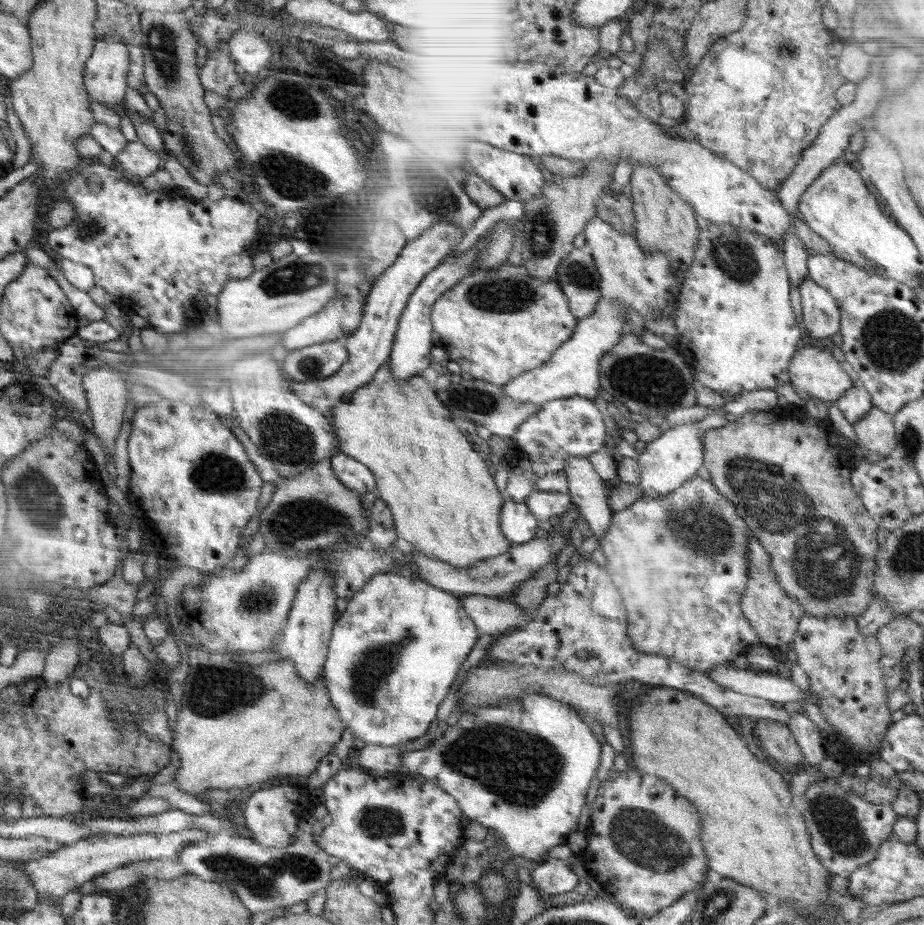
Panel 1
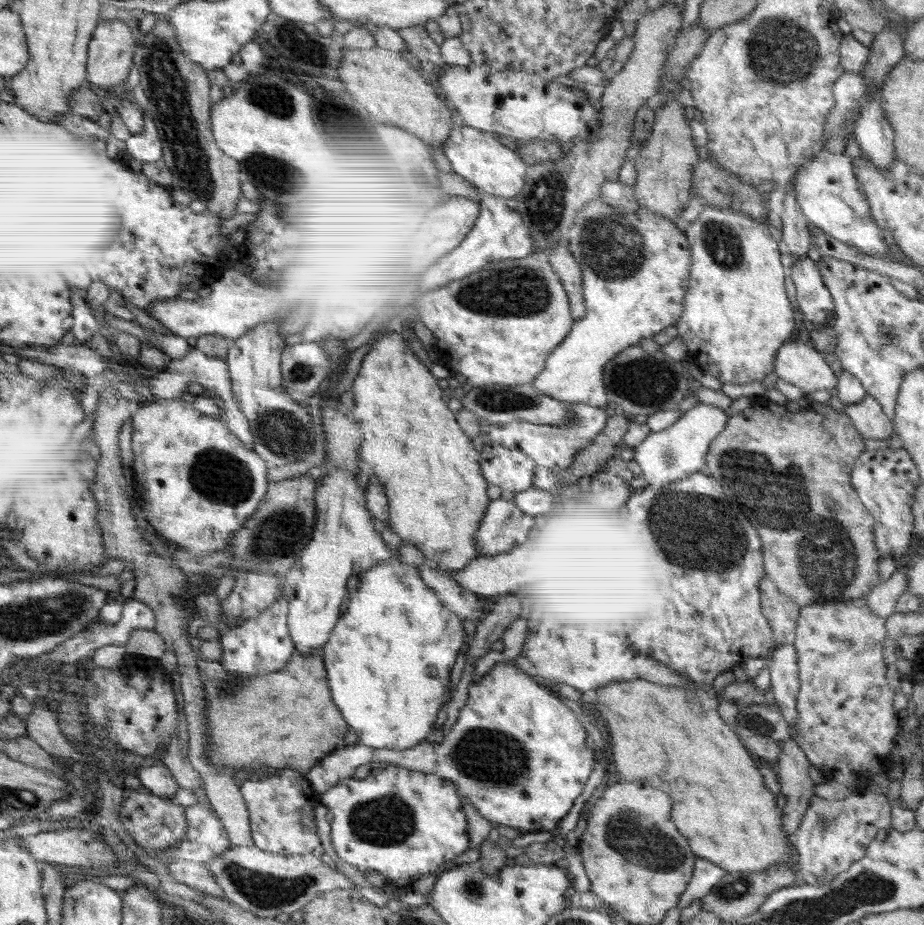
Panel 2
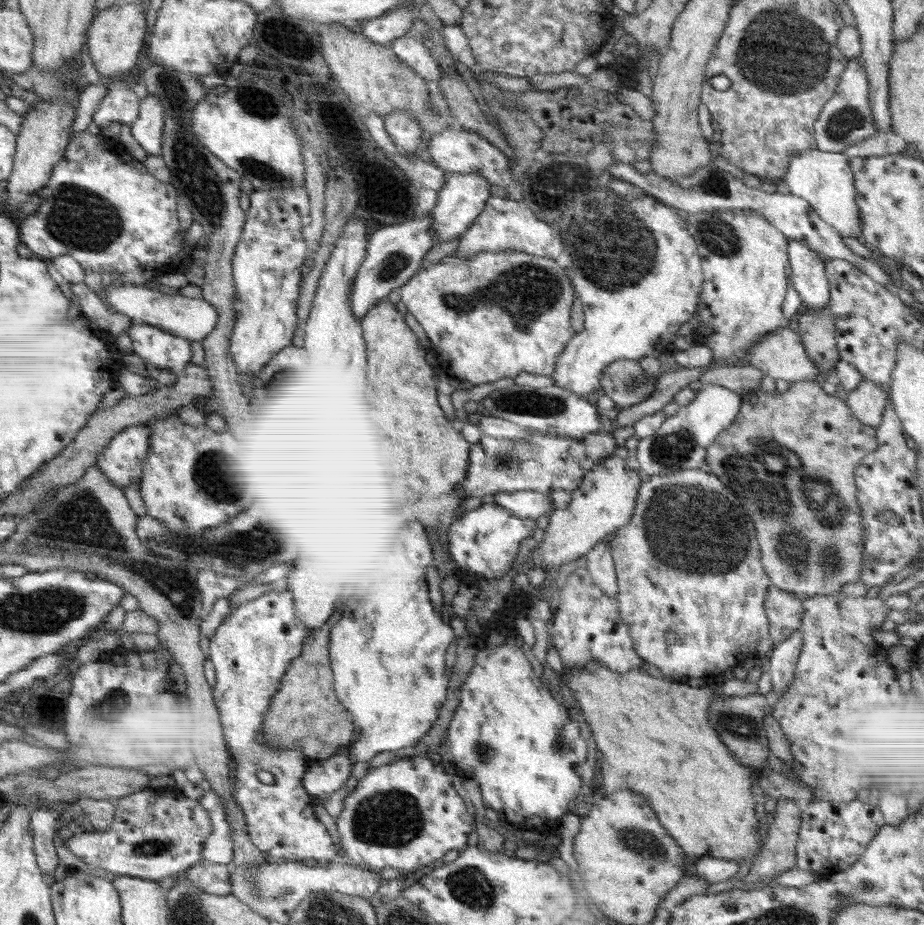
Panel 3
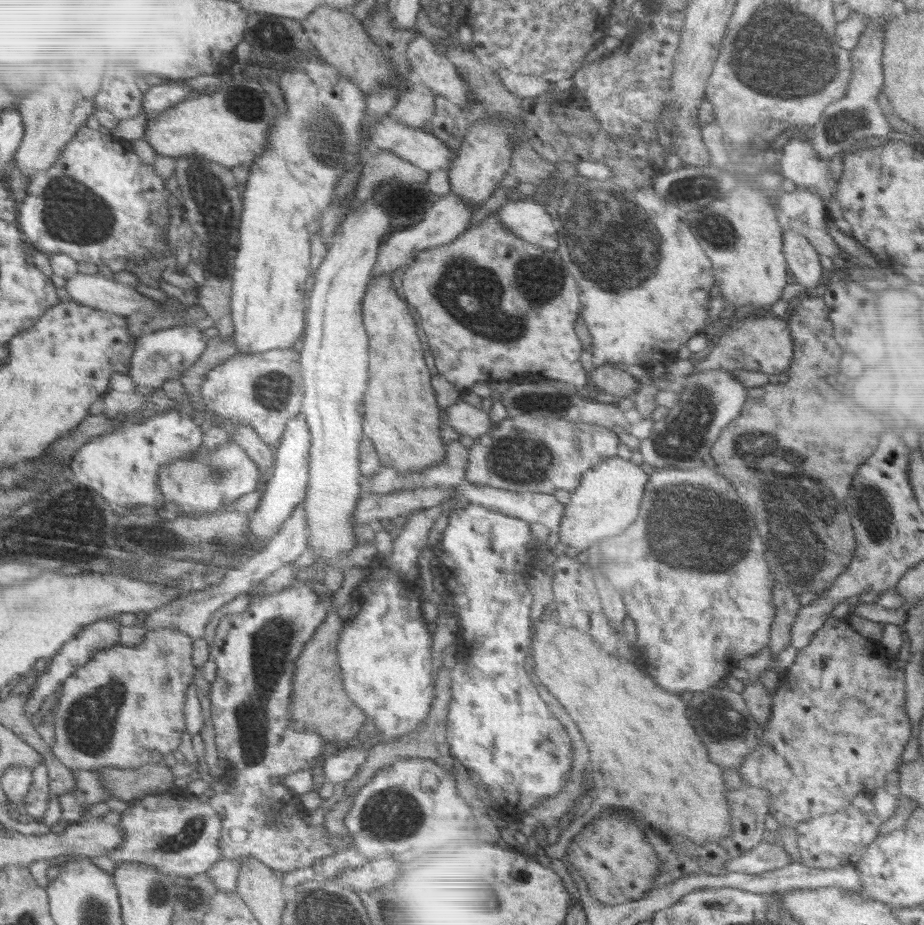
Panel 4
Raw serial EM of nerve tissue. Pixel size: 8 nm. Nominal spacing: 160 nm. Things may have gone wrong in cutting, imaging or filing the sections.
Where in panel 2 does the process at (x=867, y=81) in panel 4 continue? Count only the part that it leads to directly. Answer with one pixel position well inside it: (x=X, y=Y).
(x=848, y=90)

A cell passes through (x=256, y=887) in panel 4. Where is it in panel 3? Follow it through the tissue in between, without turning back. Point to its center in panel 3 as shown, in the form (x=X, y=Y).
(x=89, y=527)

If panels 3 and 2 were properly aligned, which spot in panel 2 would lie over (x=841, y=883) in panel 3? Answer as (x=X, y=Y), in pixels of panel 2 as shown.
(x=841, y=883)

